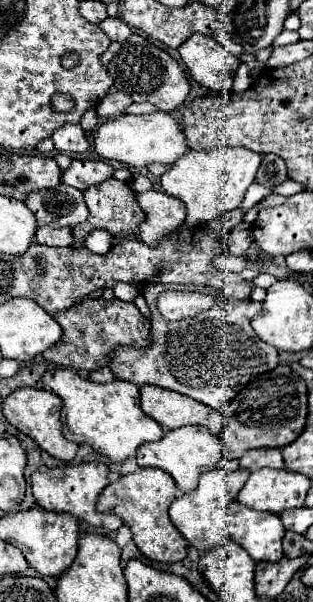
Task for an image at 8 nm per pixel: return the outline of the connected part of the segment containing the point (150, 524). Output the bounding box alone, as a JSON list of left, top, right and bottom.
[96,467,188,563]

